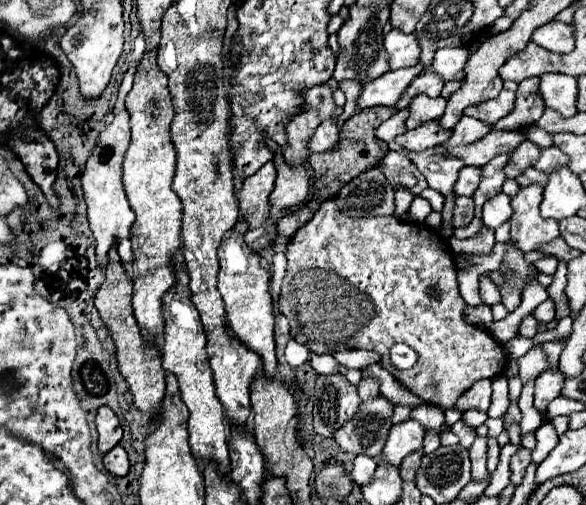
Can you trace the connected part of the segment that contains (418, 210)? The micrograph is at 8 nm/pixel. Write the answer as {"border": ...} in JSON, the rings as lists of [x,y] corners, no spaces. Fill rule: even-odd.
{"border":[[[415,197],[413,203],[411,203],[411,207],[409,207],[409,217],[411,217],[411,221],[419,221],[419,223],[423,223],[425,217],[427,217],[429,213],[431,213],[431,205],[429,205],[429,201],[423,199],[423,197]]]}

